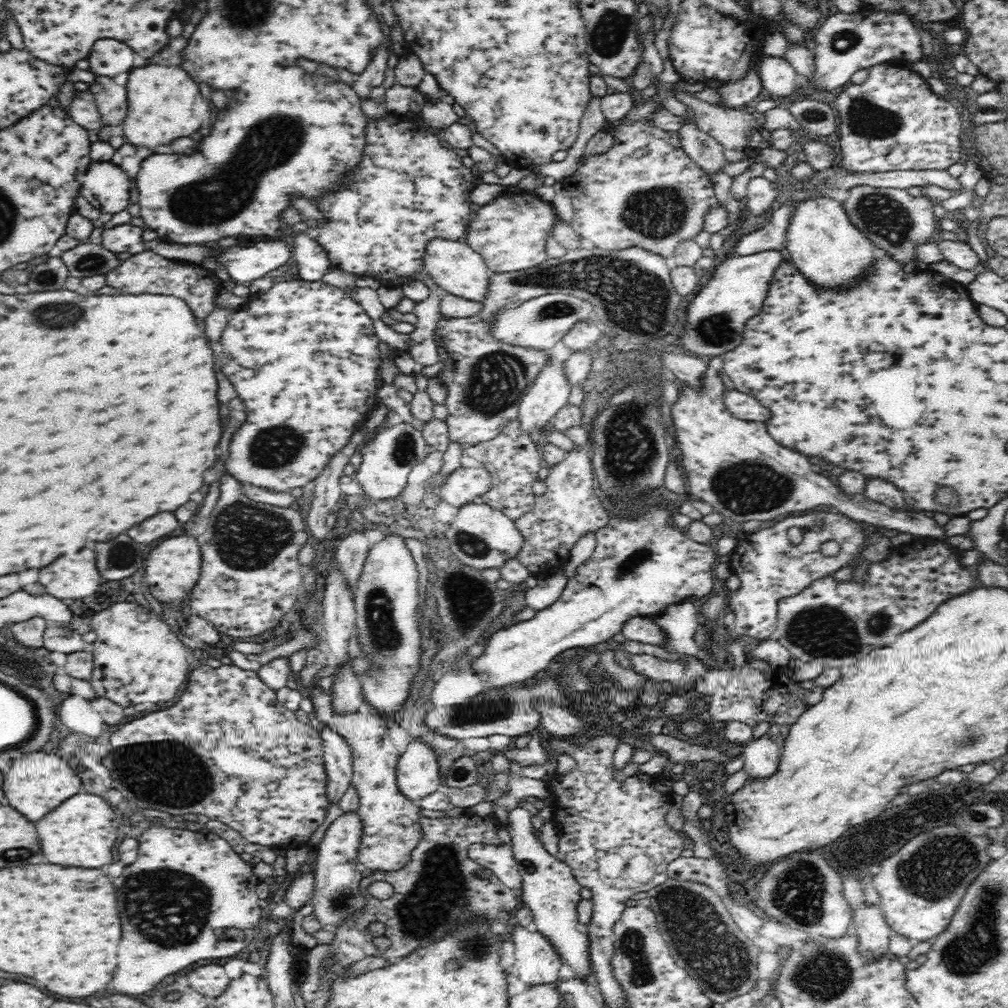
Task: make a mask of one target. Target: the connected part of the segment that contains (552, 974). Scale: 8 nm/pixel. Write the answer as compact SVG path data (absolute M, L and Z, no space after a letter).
M520 927L509 932L509 939L515 943L515 961L511 972L527 988L538 984L558 984L563 961L550 943L531 927Z

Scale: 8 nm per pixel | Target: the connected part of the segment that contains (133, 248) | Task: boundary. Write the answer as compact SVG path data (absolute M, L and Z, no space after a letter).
M139 222L117 224L101 233L101 245L115 253L141 253L146 244L141 240L143 225Z

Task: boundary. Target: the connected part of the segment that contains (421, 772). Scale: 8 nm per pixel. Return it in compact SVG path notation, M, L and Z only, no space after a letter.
M422 741L410 742L400 756L396 783L400 794L413 802L442 789L437 758Z

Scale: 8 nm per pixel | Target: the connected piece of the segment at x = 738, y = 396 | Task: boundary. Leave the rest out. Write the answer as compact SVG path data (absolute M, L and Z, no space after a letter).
M726 389L723 396L726 409L736 418L762 423L769 417L768 410L748 393L740 392L738 389Z

